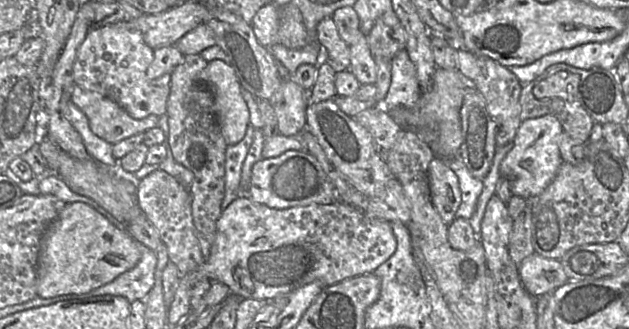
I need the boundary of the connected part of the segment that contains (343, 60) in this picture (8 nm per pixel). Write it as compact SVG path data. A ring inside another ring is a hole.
M332 17L324 18L317 25L317 40L324 51L324 58L349 69L350 47L341 38Z

